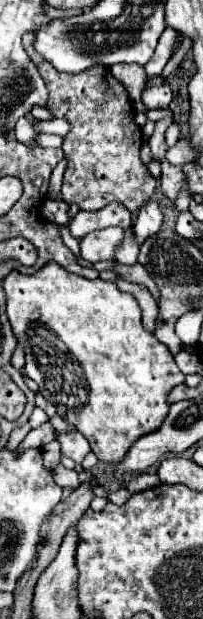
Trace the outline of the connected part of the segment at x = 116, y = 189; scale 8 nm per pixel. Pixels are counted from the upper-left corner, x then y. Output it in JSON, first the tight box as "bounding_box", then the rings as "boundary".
{"bounding_box":[22,32,157,211],"boundary":[[[27,32],[22,36],[22,44],[47,83],[49,101],[45,107],[55,119],[65,119],[71,125],[69,133],[63,137],[63,151],[67,157],[61,187],[63,201],[69,205],[75,203],[85,211],[95,211],[111,201],[119,201],[129,211],[139,211],[153,197],[157,179],[139,157],[143,137],[139,125],[133,121],[133,105],[127,87],[103,65],[91,67],[79,75],[59,73],[33,49],[33,39],[34,33]]]}

